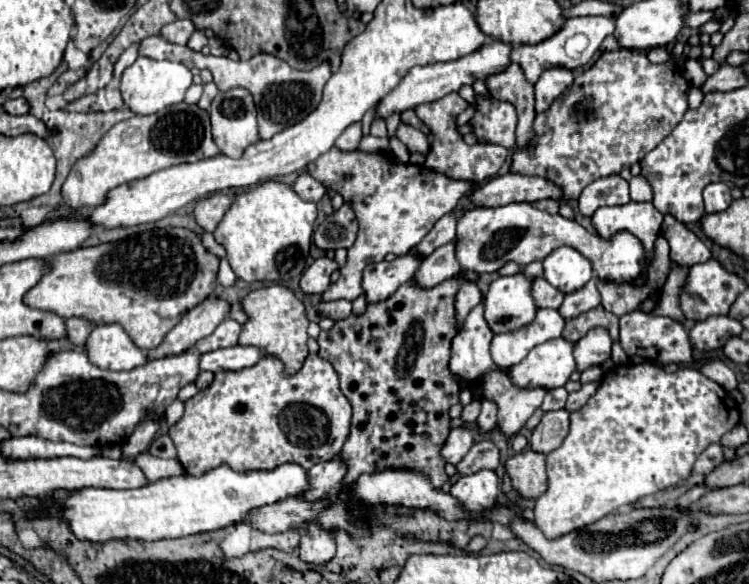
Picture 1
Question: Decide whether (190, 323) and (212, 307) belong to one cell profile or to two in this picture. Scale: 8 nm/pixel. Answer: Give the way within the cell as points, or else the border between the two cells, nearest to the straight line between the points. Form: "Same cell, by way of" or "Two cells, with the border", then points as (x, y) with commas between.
Same cell, by way of (193, 323)

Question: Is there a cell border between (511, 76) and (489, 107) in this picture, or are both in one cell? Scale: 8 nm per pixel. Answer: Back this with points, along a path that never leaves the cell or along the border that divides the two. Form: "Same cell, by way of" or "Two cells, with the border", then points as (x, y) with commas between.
Two cells, with the border (489, 94), (496, 99), (500, 99), (500, 101), (509, 101), (512, 105), (516, 106), (518, 112), (518, 124), (515, 132), (517, 148)

